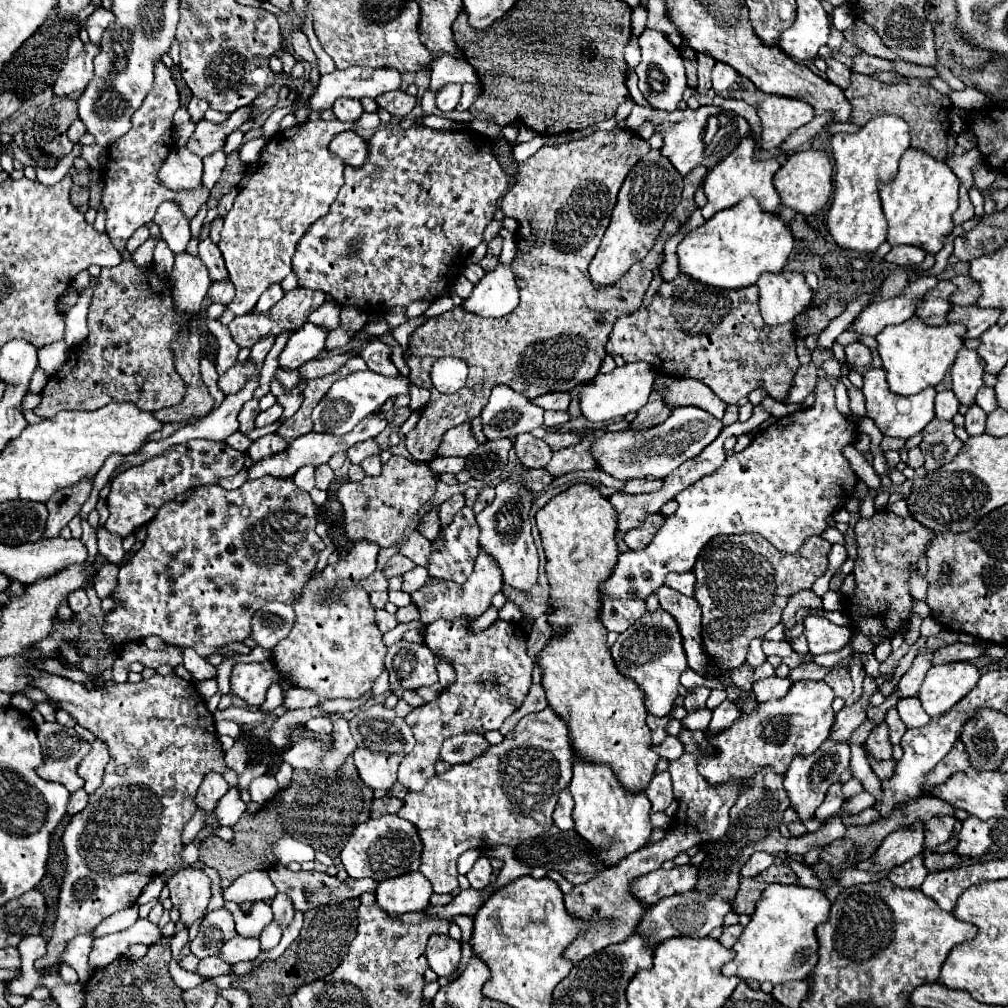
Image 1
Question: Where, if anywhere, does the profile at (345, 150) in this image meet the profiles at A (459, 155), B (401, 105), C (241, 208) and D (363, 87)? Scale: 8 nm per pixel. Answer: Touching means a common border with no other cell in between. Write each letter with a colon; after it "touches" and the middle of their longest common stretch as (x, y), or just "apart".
A: touches (364, 161)
B: apart
C: touches (333, 152)
D: apart

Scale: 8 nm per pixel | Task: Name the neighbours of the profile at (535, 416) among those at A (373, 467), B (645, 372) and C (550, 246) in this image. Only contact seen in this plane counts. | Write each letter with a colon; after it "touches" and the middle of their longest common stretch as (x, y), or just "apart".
A: apart
B: apart
C: touches (506, 386)

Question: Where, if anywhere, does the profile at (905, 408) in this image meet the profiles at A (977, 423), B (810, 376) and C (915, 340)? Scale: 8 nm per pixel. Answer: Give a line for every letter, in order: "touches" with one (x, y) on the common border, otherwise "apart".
A: apart
B: apart
C: touches (901, 394)

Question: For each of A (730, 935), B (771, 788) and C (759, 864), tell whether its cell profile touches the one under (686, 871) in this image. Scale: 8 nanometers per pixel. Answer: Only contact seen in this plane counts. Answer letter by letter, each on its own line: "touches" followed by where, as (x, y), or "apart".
A: apart
B: touches (697, 878)
C: apart

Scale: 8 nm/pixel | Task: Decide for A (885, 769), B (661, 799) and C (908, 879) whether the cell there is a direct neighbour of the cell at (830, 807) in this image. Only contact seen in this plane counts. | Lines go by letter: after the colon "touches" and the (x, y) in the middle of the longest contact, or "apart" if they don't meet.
A: apart
B: apart
C: apart

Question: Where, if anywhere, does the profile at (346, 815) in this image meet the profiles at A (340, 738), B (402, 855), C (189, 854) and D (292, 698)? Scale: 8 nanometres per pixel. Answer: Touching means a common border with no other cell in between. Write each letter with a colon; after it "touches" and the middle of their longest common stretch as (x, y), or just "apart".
A: touches (320, 773)
B: touches (345, 843)
C: touches (200, 847)
D: apart

